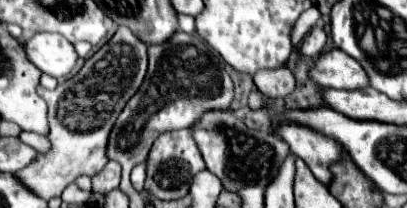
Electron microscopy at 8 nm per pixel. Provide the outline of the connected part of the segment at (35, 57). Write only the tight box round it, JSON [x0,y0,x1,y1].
[24,33,76,79]

